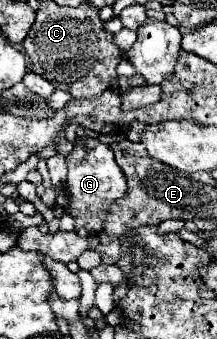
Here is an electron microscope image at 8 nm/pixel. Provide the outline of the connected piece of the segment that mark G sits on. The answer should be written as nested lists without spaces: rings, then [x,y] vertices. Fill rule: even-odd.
[[[97,138],[75,144],[73,152],[67,156],[67,180],[65,192],[69,194],[69,204],[65,212],[73,216],[75,230],[85,228],[89,234],[97,234],[103,230],[103,220],[109,212],[113,200],[123,198],[127,194],[127,180],[113,158],[113,150],[107,144],[101,144]]]

